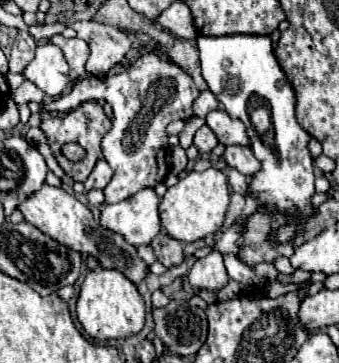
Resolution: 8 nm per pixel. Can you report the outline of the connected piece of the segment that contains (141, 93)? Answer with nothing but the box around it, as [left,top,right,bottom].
[42,54,200,204]

